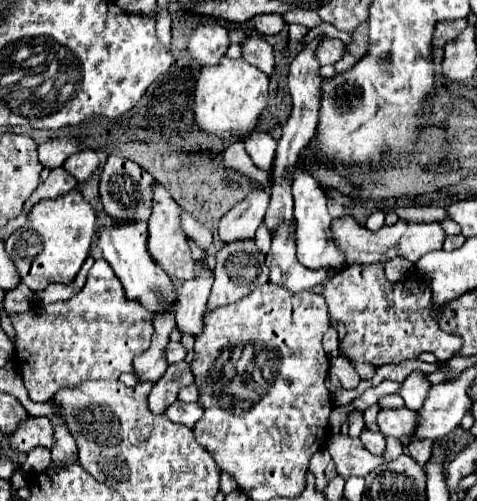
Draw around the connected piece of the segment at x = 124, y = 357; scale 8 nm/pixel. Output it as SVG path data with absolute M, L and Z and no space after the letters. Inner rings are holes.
M96 260L88 272L84 288L64 302L54 302L48 306L32 304L28 312L10 316L16 330L16 358L24 386L34 402L48 402L58 388L76 386L84 380L116 380L122 372L132 372L132 358L148 350L154 332L152 314L140 304L126 300L120 280L112 272L106 260Z

